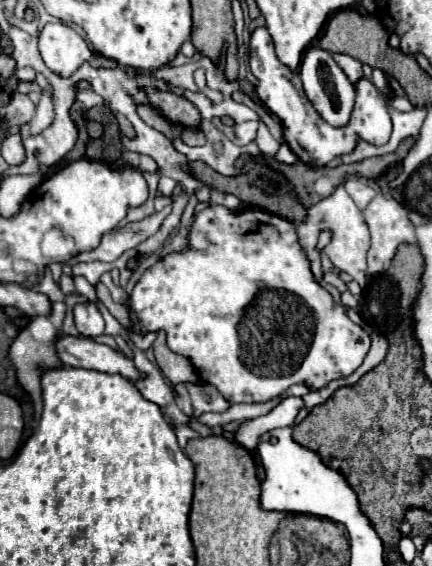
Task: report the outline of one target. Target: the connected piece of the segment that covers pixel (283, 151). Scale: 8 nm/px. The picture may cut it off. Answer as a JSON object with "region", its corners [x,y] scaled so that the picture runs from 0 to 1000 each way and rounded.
{"region":[[[657,253],[657,256],[648,256],[648,263],[644,263],[644,270],[634,274],[634,281],[639,284],[648,284],[648,288],[662,288],[662,292],[681,292],[690,281],[685,281],[685,274],[676,270],[676,263]]]}

